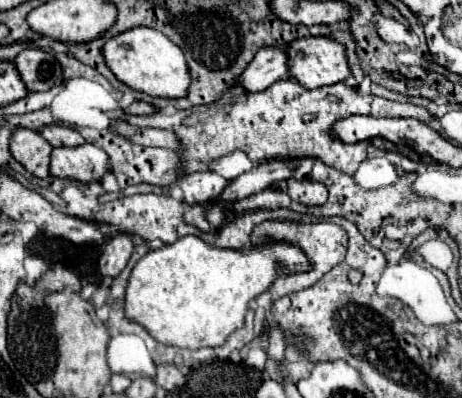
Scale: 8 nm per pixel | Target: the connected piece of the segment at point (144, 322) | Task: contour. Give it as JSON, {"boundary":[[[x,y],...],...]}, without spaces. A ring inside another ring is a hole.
{"boundary":[[[196,235],[180,237],[174,245],[164,245],[160,249],[148,251],[132,269],[126,287],[124,299],[124,315],[128,321],[140,323],[158,343],[182,347],[182,349],[200,349],[200,347],[218,347],[244,325],[244,315],[248,303],[264,293],[274,277],[276,265],[282,265],[284,271],[296,273],[310,269],[308,257],[290,243],[272,243],[264,247],[256,247],[250,251],[232,251],[232,249],[216,249]]]}

